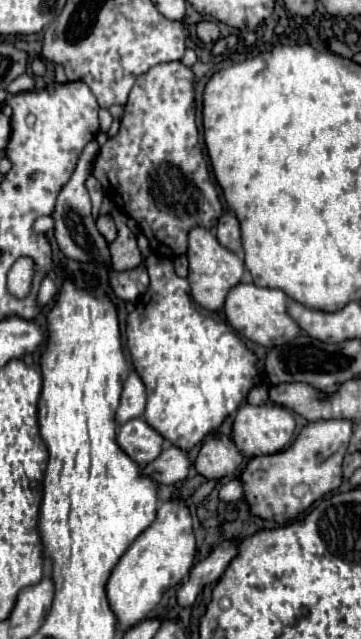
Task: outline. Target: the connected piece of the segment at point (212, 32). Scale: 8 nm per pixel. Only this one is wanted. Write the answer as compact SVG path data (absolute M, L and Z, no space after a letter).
M202 20L202 22L198 22L198 26L196 26L196 34L198 34L198 38L200 38L202 42L216 42L216 40L220 38L220 30L218 30L218 26L216 26L214 22L210 22L210 20Z

